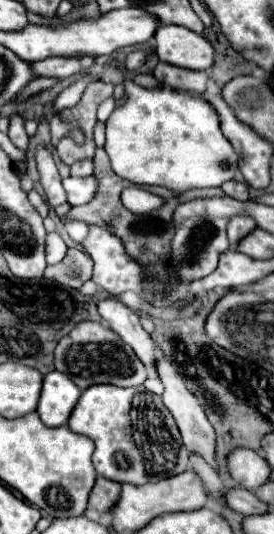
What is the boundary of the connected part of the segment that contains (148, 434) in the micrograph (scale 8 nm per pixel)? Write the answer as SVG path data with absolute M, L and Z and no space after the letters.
M95 384L93 388L87 388L69 418L69 428L95 442L93 466L97 474L119 484L141 486L177 476L191 468L189 452L171 412L163 406L161 398L145 386L119 388Z

